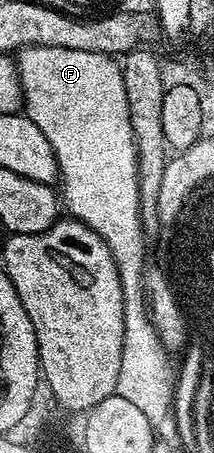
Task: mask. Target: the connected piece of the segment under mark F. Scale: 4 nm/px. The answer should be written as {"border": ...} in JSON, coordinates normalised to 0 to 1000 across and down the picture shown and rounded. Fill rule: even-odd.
{"border":[[[140,99],[84,117],[84,150],[93,157],[93,190],[112,201],[107,247],[159,272],[178,272],[178,289],[215,298],[224,329],[262,344],[262,364],[280,371],[280,391],[299,397],[299,426],[290,417],[290,453],[322,472],[350,475],[369,486],[416,494],[463,514],[472,528],[514,545],[533,563],[533,581],[551,589],[551,607],[570,625],[570,678],[579,680],[579,746],[570,748],[570,790],[584,795],[584,817],[542,817],[542,865],[537,874],[593,881],[617,896],[645,898],[682,925],[701,925],[715,943],[748,943],[804,918],[804,870],[813,865],[813,806],[799,806],[794,781],[766,768],[762,757],[738,748],[738,731],[720,731],[720,713],[692,702],[692,667],[673,642],[673,521],[682,508],[668,488],[654,483],[654,424],[645,422],[645,351],[636,349],[636,309],[607,272],[607,236],[589,214],[589,192],[570,179],[570,150],[537,124],[495,117],[444,117],[439,113],[346,113],[327,104],[234,104],[229,99]]]}

